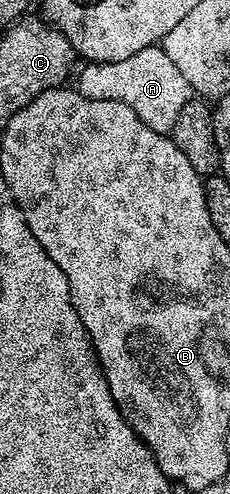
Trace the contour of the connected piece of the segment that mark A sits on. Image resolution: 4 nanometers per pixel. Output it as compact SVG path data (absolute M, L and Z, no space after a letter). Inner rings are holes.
M152 45L136 51L120 62L105 65L108 67L108 100L125 102L146 126L169 135L182 108L192 96L177 64L170 61L161 47Z

